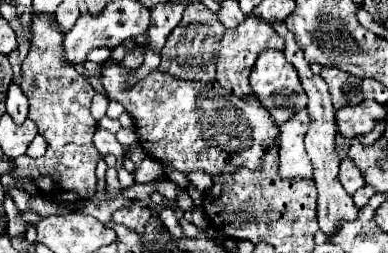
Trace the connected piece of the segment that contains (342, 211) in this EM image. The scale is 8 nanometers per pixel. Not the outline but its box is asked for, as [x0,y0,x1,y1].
[272,21,358,235]

